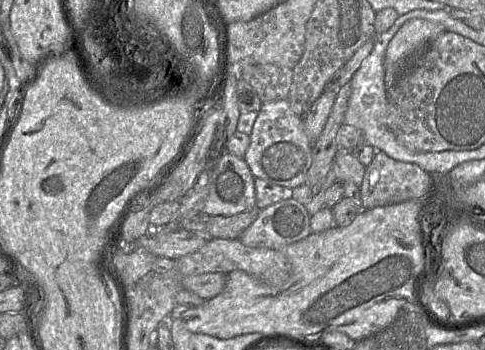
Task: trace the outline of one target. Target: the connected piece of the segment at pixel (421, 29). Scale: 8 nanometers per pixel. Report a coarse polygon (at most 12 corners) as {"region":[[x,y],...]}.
{"region":[[417,18],[404,23],[386,49],[386,90],[406,60],[444,32]]}

